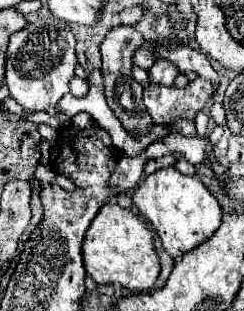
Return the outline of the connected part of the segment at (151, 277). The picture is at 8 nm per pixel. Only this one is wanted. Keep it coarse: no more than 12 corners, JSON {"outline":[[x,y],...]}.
{"outline":[[116,203],[82,243],[98,285],[152,289],[160,273],[144,219]]}

